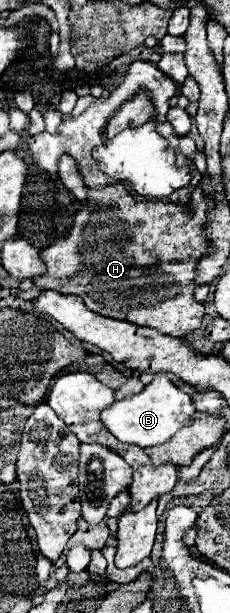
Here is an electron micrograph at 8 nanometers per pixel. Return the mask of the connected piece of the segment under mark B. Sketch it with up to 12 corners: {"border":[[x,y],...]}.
{"border":[[157,375],[101,413],[123,443],[153,447],[191,425],[189,393]]}

